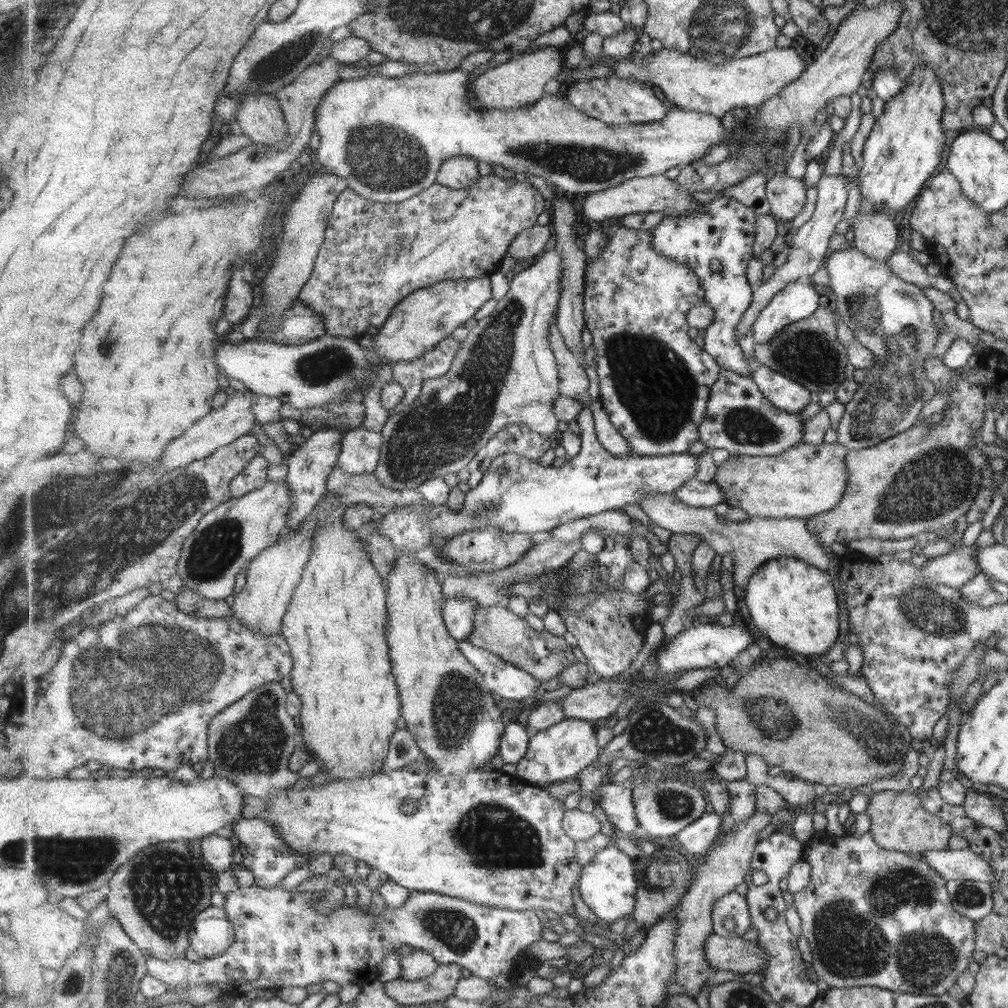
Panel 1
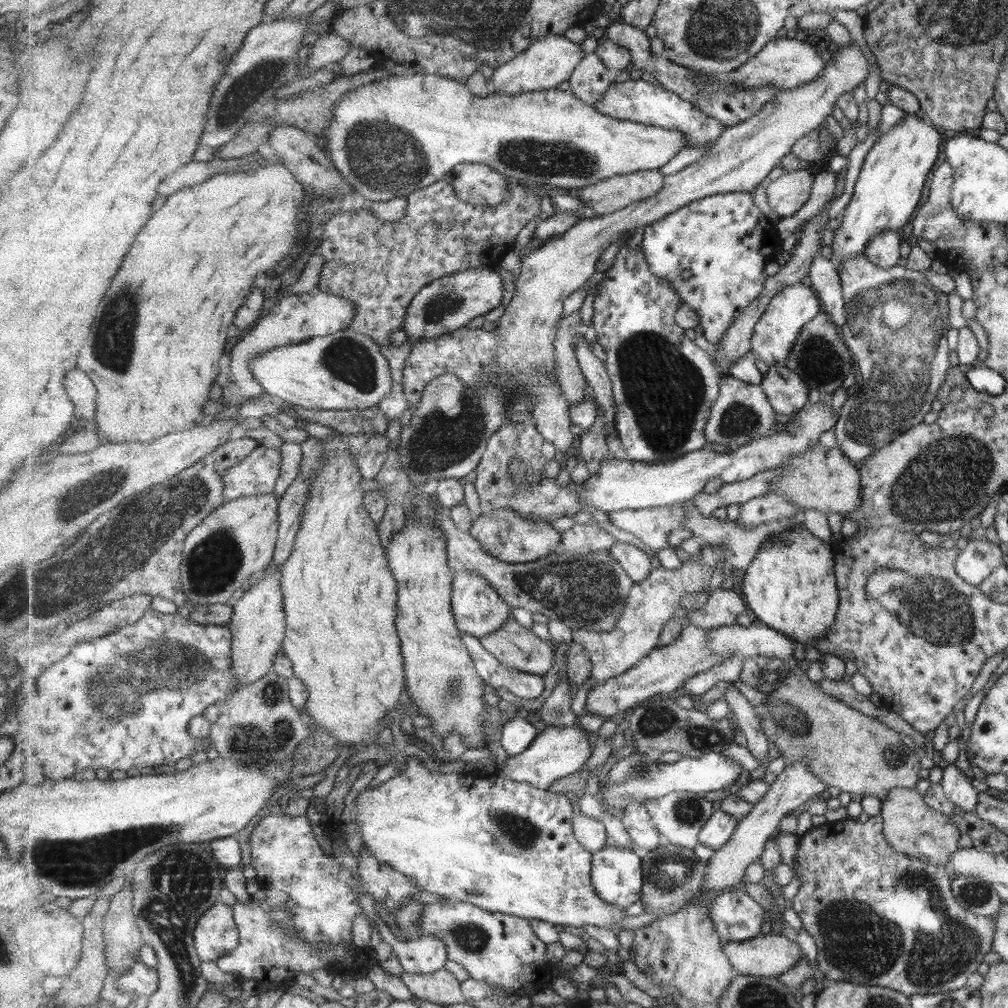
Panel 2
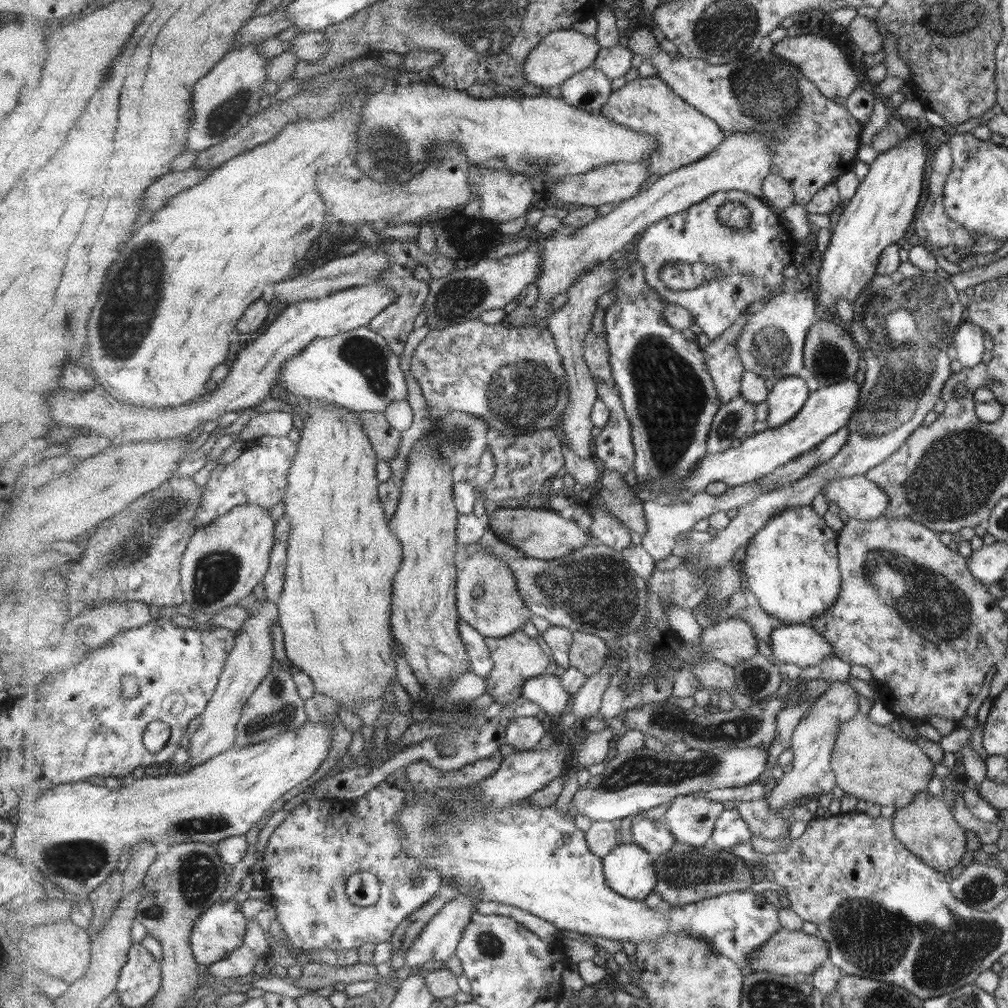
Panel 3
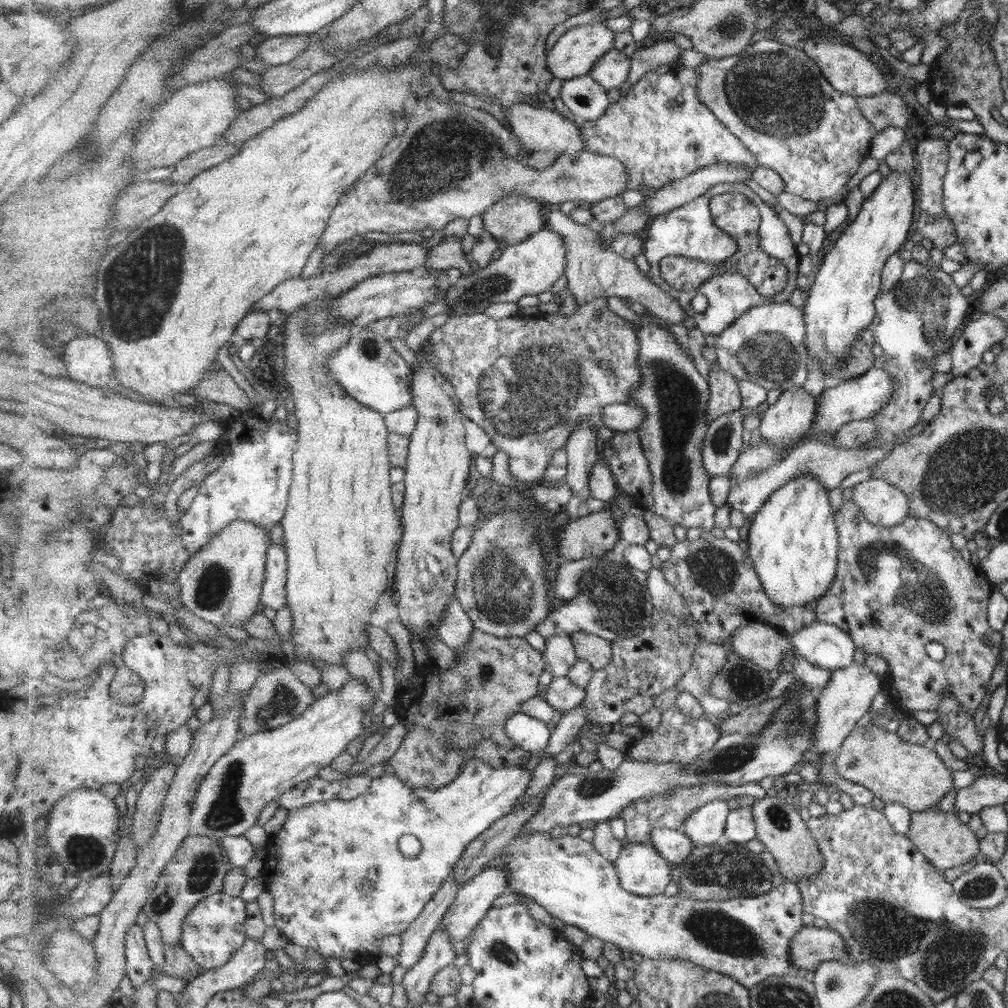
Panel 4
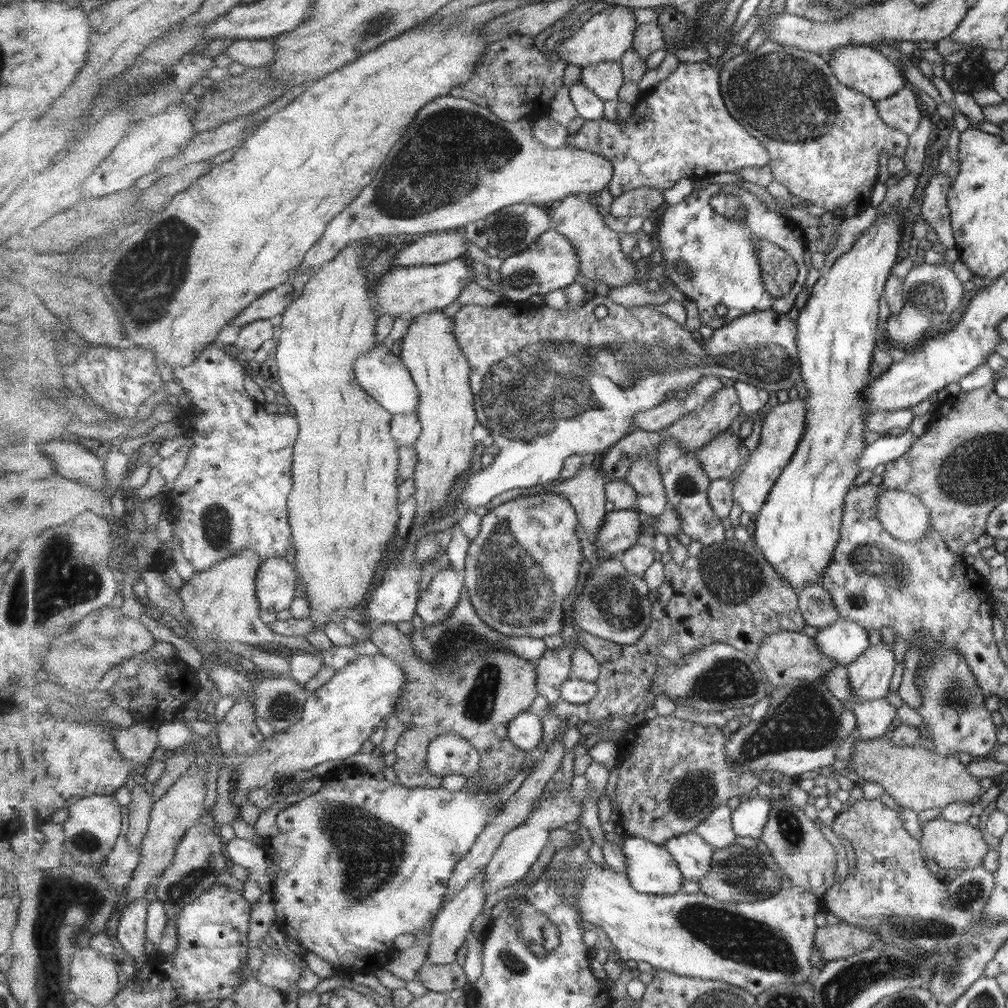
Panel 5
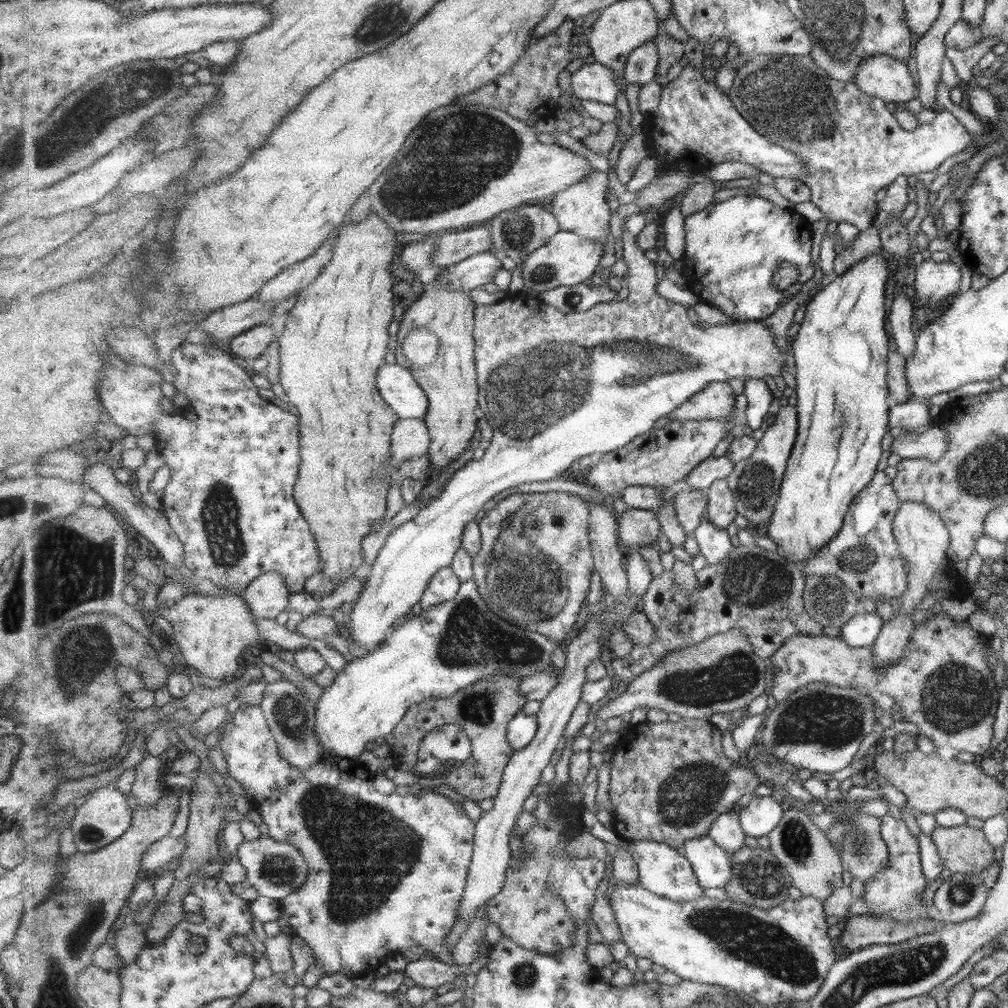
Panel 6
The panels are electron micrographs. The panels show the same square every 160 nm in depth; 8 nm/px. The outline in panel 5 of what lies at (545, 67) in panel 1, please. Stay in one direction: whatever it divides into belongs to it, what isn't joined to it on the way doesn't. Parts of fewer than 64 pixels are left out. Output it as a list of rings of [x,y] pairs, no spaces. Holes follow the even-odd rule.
[[[616,5],[595,13],[574,35],[564,39],[558,46],[560,63],[563,66],[568,64],[579,65],[582,70],[599,62],[607,62],[607,60],[619,62],[620,64],[623,54],[629,48],[633,48],[635,32],[637,32],[636,28],[638,26],[635,24],[632,7]]]

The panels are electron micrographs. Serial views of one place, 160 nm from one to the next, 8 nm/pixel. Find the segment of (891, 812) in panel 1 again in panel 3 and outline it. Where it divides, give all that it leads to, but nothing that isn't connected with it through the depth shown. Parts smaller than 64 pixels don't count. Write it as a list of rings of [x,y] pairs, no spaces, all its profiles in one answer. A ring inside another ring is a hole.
[[[916,792],[911,804],[896,808],[891,818],[893,836],[923,864],[945,874],[958,862],[967,860],[965,851],[965,835],[963,830],[953,818],[950,811],[939,799],[929,795],[928,792]]]

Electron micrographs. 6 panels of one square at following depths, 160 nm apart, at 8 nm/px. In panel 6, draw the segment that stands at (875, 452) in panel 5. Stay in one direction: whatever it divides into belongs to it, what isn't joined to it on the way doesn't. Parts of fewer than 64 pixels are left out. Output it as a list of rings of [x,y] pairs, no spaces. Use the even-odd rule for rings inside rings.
[[[935,421],[927,431],[920,434],[907,430],[906,435],[894,438],[890,453],[897,454],[901,459],[923,458],[926,461],[934,461],[942,455],[945,447],[944,428],[940,428],[938,421]]]

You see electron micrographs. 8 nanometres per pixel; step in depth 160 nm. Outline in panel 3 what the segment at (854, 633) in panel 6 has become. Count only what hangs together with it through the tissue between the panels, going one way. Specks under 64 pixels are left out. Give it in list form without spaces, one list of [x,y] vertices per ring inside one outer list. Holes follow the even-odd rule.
[[[805,623],[775,625],[770,638],[770,647],[779,661],[800,668],[817,666],[825,658],[835,657],[835,651],[828,640]]]

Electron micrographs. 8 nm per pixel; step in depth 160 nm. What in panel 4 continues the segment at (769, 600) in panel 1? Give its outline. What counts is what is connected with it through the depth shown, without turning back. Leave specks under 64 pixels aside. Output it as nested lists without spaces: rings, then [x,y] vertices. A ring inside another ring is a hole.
[[[812,474],[785,483],[759,509],[748,536],[747,554],[775,605],[783,609],[813,606],[831,587],[838,544],[831,512],[826,488]]]

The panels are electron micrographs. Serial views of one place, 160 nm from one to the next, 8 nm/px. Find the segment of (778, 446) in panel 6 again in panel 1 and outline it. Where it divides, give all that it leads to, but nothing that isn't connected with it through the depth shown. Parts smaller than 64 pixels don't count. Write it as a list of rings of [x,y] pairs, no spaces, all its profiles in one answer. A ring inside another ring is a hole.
[[[760,365],[752,376],[761,392],[777,408],[790,413],[799,413],[811,402],[811,391],[782,372]]]

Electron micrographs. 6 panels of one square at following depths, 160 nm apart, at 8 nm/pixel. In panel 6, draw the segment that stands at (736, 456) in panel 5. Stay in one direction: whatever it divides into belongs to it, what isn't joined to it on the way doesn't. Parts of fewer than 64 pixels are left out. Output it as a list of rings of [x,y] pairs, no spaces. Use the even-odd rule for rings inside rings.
[[[711,455],[690,472],[685,480],[687,488],[705,490],[715,481],[727,479],[734,471],[735,465],[734,460],[731,460],[727,455],[720,457]]]

